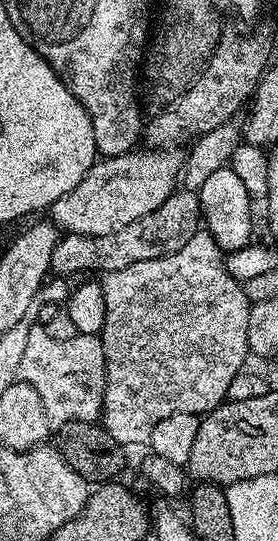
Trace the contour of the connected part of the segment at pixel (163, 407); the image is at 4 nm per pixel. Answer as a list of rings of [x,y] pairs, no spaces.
[[[207,231],[195,233],[178,251],[174,251],[165,257],[158,259],[146,259],[142,263],[130,263],[130,267],[122,267],[122,271],[110,271],[99,278],[98,291],[104,296],[104,330],[98,334],[102,343],[102,351],[106,355],[106,387],[104,388],[104,411],[102,424],[108,434],[116,440],[119,445],[131,447],[131,445],[147,446],[152,439],[154,427],[166,415],[175,413],[195,413],[203,415],[212,409],[223,405],[227,396],[230,383],[234,377],[245,368],[244,360],[249,360],[248,340],[246,339],[246,327],[250,323],[250,311],[252,305],[244,294],[241,282],[235,281],[226,271],[224,260],[226,254],[218,247]]]

